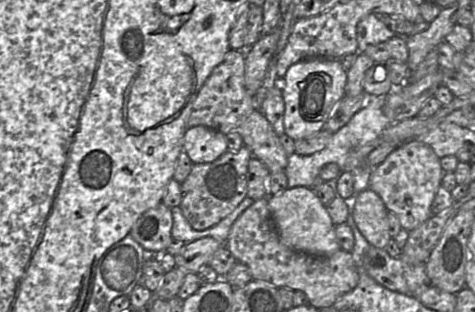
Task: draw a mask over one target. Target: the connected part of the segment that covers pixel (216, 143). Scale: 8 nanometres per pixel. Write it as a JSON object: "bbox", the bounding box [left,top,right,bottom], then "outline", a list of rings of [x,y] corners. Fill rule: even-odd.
{"bbox":[183,126,228,164],"outline":[[[205,126],[189,127],[183,140],[183,150],[193,164],[211,163],[228,151],[226,136]]]}

